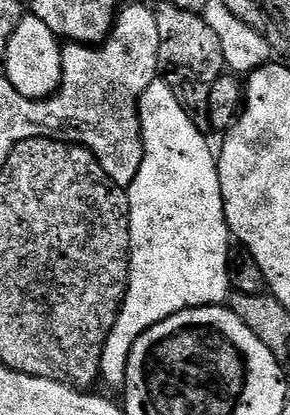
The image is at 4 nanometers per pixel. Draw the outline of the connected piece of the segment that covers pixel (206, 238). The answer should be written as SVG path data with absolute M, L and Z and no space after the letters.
M161 79L152 82L148 91L144 91L144 95L138 100L138 114L140 115L140 127L142 128L144 159L140 163L140 171L136 171L136 179L132 179L126 195L130 204L130 281L126 289L125 301L122 302L121 313L115 321L115 326L112 327L111 334L108 335L107 342L104 343L103 355L100 358L101 382L105 382L108 388L118 389L118 391L125 390L128 359L132 355L132 347L136 343L136 339L140 339L140 335L144 335L144 331L156 327L156 323L164 323L164 319L168 319L185 309L199 309L205 305L225 306L232 296L230 287L230 254L232 252L230 241L232 245L232 234L224 215L224 199L220 191L218 159L215 150L210 150L210 145L206 142L207 134L196 127L196 123L190 118L188 111L184 111L180 99L176 99L176 91L172 91L172 87L168 87L168 83Z

